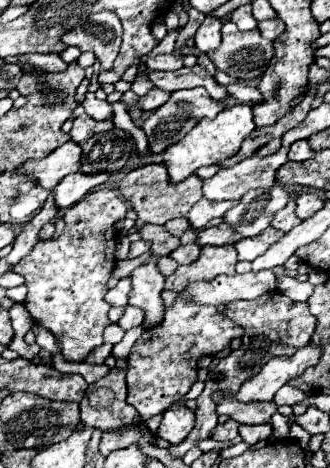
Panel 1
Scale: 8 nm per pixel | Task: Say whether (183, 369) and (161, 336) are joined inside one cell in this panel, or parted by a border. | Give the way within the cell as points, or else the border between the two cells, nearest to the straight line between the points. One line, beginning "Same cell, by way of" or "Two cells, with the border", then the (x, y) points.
Same cell, by way of (175, 350)

